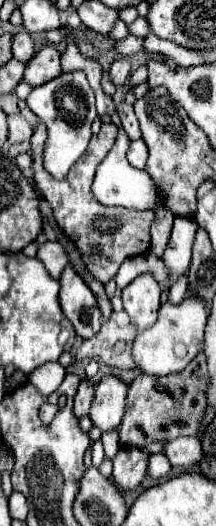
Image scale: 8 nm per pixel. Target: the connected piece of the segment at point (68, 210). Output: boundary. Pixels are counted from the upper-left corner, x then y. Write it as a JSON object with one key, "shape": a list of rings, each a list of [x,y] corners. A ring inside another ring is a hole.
{"shape":[[[38,123],[34,127],[34,135],[30,139],[32,159],[34,159],[34,183],[36,183],[38,191],[42,193],[42,197],[52,207],[52,213],[54,213],[54,219],[56,219],[60,231],[68,239],[74,241],[76,249],[84,255],[84,259],[90,253],[92,245],[102,245],[102,263],[94,263],[94,265],[90,263],[94,277],[102,285],[106,285],[108,281],[112,281],[116,277],[118,267],[128,257],[136,257],[136,255],[142,255],[144,251],[148,251],[148,247],[150,247],[150,235],[148,233],[150,233],[150,225],[154,221],[152,211],[134,211],[134,209],[126,209],[126,207],[106,207],[106,205],[98,203],[94,199],[94,195],[90,193],[94,171],[102,163],[102,159],[108,155],[108,151],[114,147],[116,135],[118,135],[116,125],[104,123],[100,133],[90,139],[90,145],[88,145],[86,153],[82,155],[82,159],[78,159],[78,163],[60,181],[50,179],[50,175],[42,167],[42,145],[44,145],[44,139],[46,139],[46,127],[42,123]],[[100,227],[102,227],[102,233],[100,233]]]}

